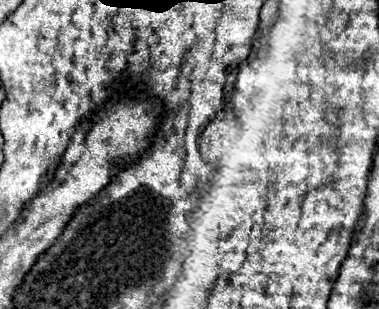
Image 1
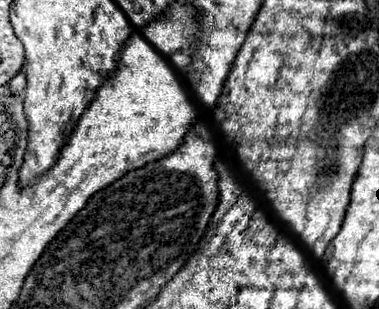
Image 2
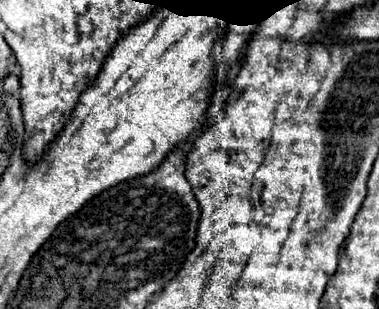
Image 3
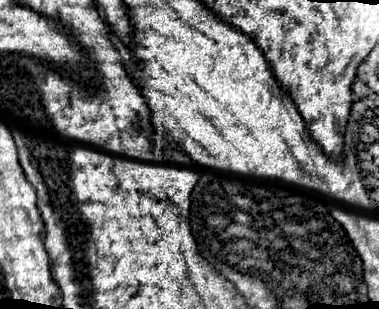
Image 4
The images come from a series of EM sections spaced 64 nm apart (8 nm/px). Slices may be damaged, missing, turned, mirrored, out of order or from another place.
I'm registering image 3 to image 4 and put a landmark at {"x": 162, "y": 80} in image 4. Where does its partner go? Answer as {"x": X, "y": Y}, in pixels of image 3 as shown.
{"x": 210, "y": 67}

